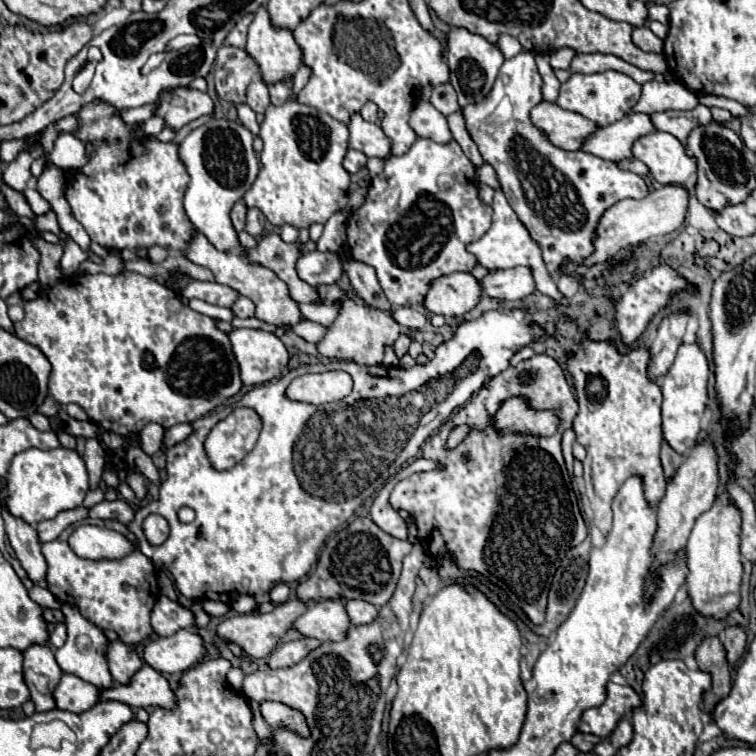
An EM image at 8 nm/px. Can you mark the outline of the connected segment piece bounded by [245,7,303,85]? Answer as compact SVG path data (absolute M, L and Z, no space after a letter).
M259 7L259 11L255 13L255 19L249 25L249 35L247 35L247 47L245 51L249 53L249 57L257 63L259 73L263 83L271 85L277 81L287 81L295 75L295 71L301 67L301 49L293 39L293 33L287 29L275 29L271 27L269 15L265 7Z

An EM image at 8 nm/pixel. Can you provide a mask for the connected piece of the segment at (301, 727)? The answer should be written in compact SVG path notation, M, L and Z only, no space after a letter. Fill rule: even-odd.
M263 701L263 703L259 703L259 711L273 731L285 727L285 729L291 729L293 733L297 733L299 737L309 737L309 733L311 733L303 713L289 705L283 705L277 701Z

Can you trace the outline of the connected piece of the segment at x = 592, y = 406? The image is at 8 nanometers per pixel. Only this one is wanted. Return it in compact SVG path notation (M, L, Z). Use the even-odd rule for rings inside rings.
M583 339L579 343L579 351L569 357L569 371L575 379L577 389L577 403L579 413L573 421L573 431L577 433L577 441L585 447L587 457L583 459L585 469L585 489L587 497L593 509L593 523L599 527L603 535L611 529L611 501L617 495L619 487L629 477L641 477L643 481L643 493L649 501L649 507L657 507L661 497L665 495L665 477L659 461L659 451L663 443L661 433L661 389L657 383L653 383L647 377L647 365L649 365L649 351L643 347L631 349L627 355L619 355L619 351L613 347L613 343L597 343Z

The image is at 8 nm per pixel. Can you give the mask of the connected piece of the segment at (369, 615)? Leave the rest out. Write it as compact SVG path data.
M347 601L345 603L345 609L347 609L347 615L351 617L351 623L353 625L367 625L371 621L377 619L377 609L367 603L367 601Z

